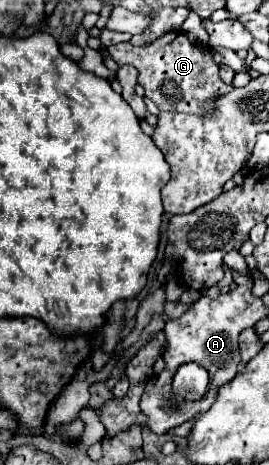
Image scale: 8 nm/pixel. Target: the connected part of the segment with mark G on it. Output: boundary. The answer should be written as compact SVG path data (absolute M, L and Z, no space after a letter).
M181 31L165 33L153 43L135 47L129 41L107 47L109 55L119 65L135 65L139 71L139 83L145 87L145 95L157 103L161 111L181 111L181 113L203 113L201 109L207 101L221 93L229 93L233 87L223 83L219 77L219 65L213 61L213 51L203 45L195 45Z

